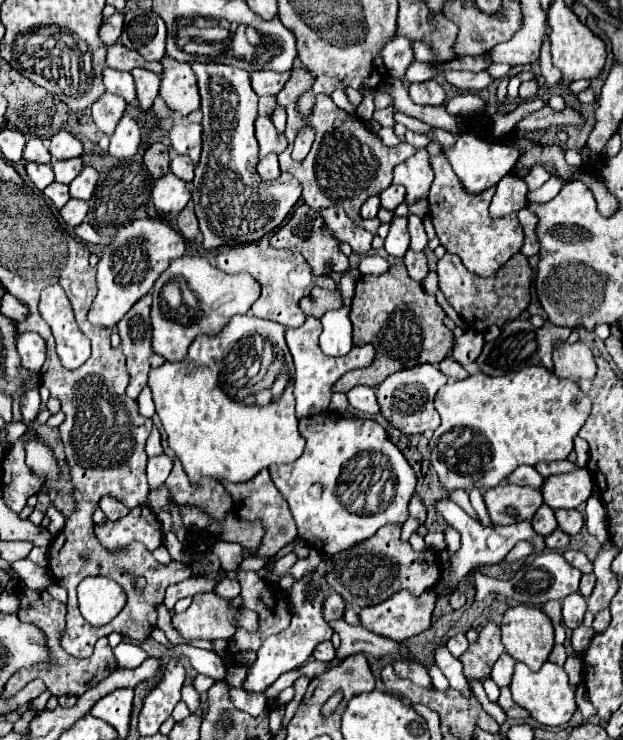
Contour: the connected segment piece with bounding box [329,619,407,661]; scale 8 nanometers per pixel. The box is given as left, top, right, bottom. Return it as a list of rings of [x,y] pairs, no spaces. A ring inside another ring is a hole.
[[[329,621],[329,627],[340,637],[340,646],[336,649],[336,656],[343,661],[349,655],[355,653],[365,653],[373,657],[383,657],[383,655],[399,655],[405,657],[407,649],[399,643],[393,643],[391,639],[385,639],[381,635],[369,633],[367,629],[353,627],[349,623],[341,621]]]

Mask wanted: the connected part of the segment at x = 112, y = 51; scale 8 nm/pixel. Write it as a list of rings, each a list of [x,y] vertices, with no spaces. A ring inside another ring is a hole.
[[[115,43],[109,47],[109,53],[107,53],[107,65],[113,67],[113,69],[119,69],[119,71],[131,71],[135,67],[143,67],[143,69],[149,69],[157,75],[161,75],[161,63],[159,61],[145,61],[139,53],[123,47],[121,43]]]

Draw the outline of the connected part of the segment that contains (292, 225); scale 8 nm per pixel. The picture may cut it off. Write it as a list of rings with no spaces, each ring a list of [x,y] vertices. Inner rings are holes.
[[[305,203],[297,205],[297,209],[293,211],[293,215],[269,237],[269,243],[273,247],[277,247],[277,249],[293,249],[293,251],[299,251],[307,259],[307,263],[311,265],[313,273],[317,273],[317,275],[343,273],[349,267],[347,255],[341,253],[339,241],[329,233],[323,217],[317,211],[313,211],[309,205],[305,205]]]

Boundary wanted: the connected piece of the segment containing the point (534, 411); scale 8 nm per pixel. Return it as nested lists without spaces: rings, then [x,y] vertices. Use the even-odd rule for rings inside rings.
[[[529,365],[521,371],[513,371],[501,377],[489,377],[479,371],[463,381],[447,383],[437,391],[435,407],[441,415],[441,425],[435,429],[429,441],[431,465],[435,467],[441,485],[449,491],[453,487],[495,487],[497,483],[505,481],[507,475],[519,465],[567,459],[567,455],[573,451],[573,437],[579,433],[581,425],[591,413],[591,401],[585,397],[585,393],[581,393],[577,381],[561,379],[543,365]]]

